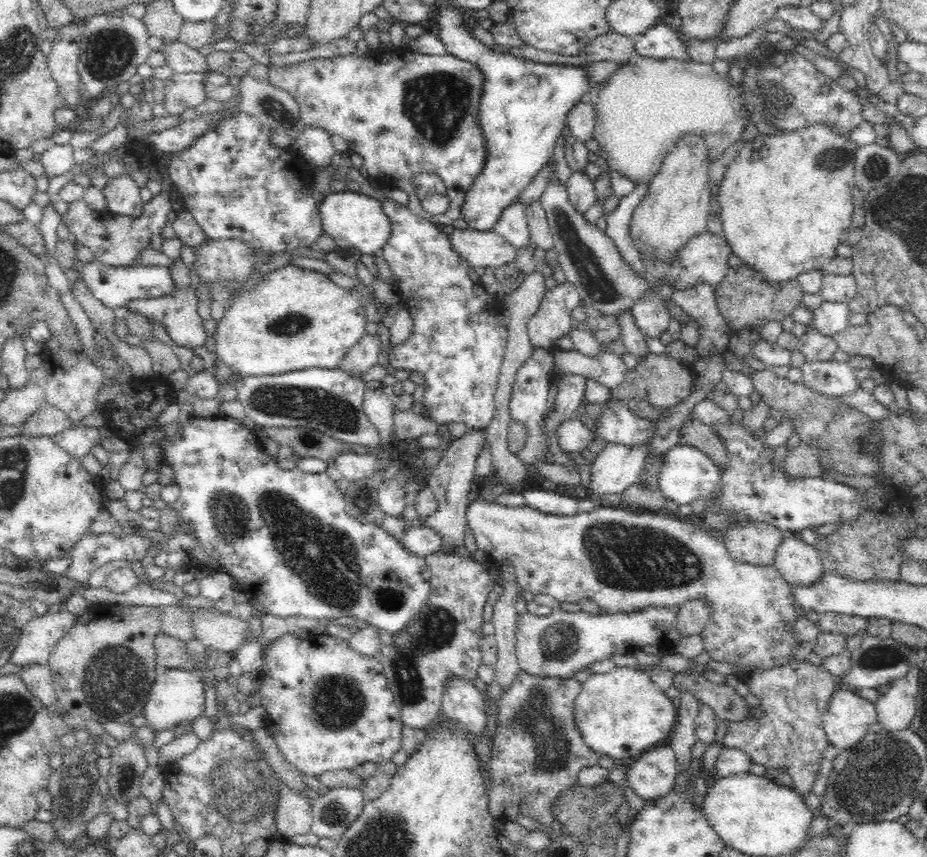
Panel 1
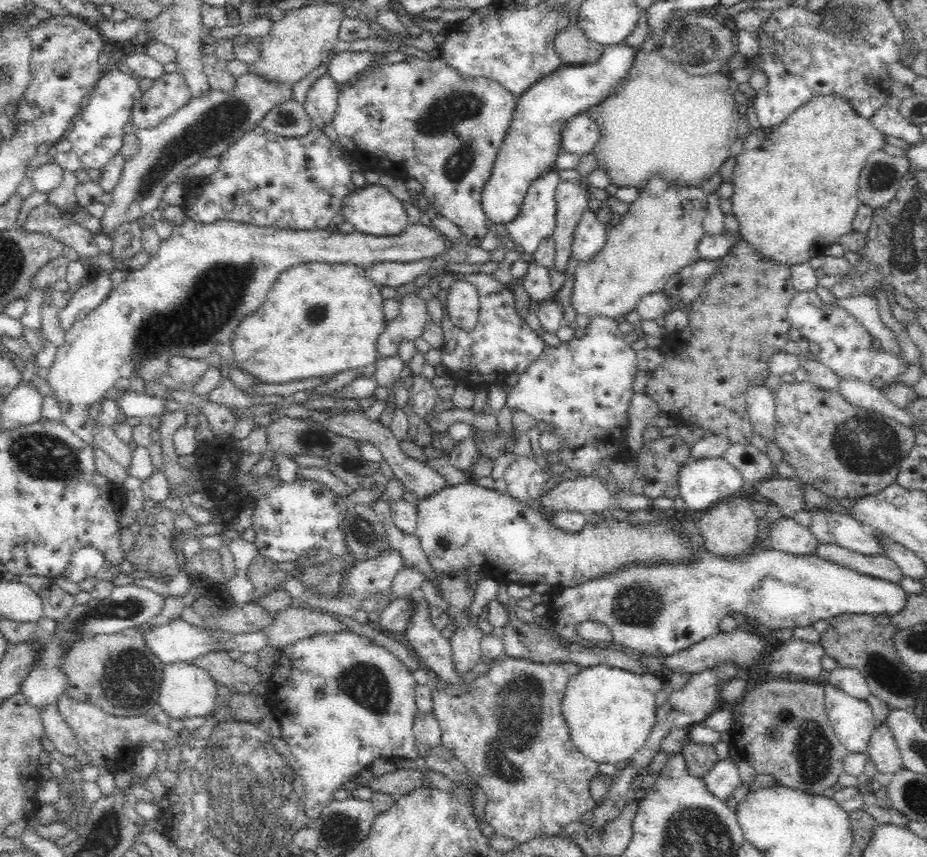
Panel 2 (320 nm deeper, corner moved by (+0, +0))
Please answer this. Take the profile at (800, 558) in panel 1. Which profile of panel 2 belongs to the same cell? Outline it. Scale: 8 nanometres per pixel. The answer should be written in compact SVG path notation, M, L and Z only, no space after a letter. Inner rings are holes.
M780 516L770 524L767 540L769 548L792 555L815 555L819 544L809 527L803 527L788 516Z

